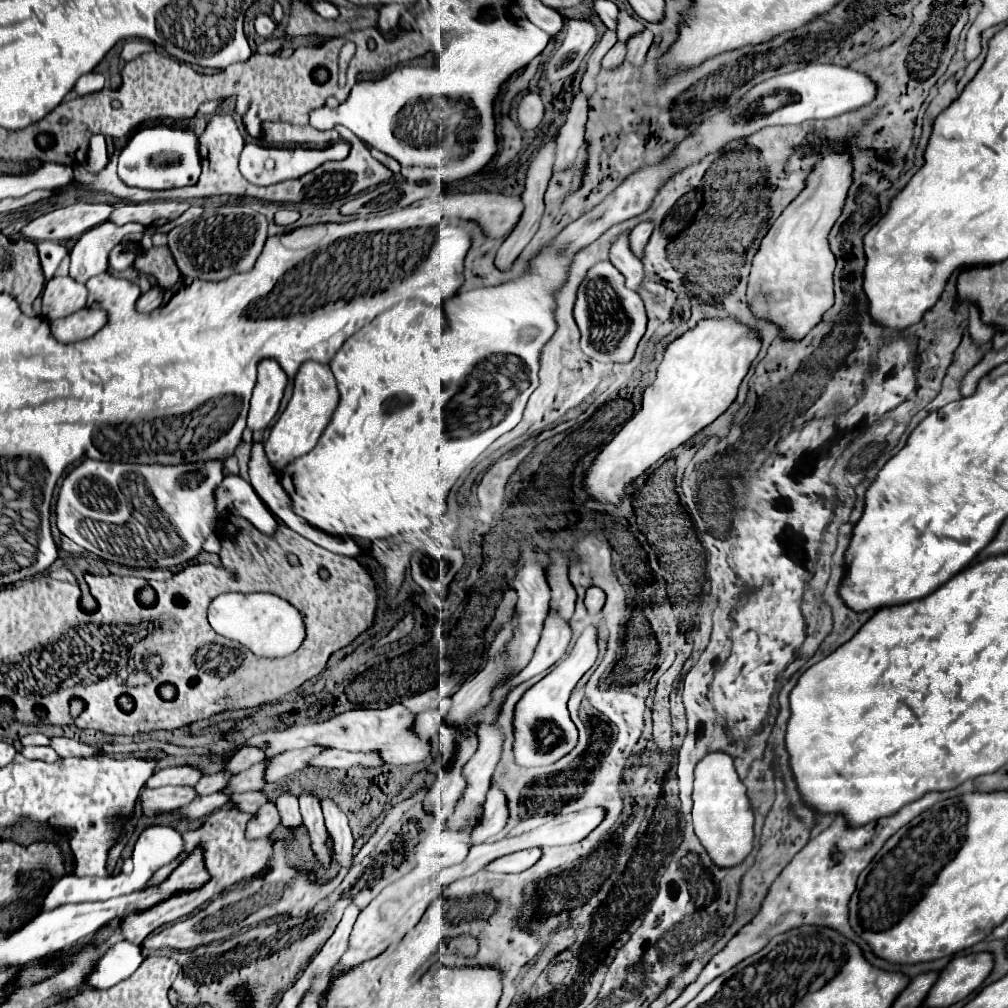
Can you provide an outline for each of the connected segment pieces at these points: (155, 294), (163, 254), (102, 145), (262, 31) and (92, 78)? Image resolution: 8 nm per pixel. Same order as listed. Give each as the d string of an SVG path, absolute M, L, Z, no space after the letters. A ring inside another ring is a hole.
M152 287L148 293L142 293L138 307L140 307L140 311L150 313L162 305L162 299L164 299L164 291L160 287Z
M152 247L150 251L142 251L142 255L138 255L134 267L138 271L142 271L144 275L156 277L156 281L162 289L170 289L180 281L180 271L178 271L168 247Z
M94 135L90 141L90 149L88 149L88 159L86 159L86 169L92 173L98 173L100 169L104 169L108 163L108 155L106 155L106 141L102 135Z
M258 15L254 25L256 25L256 33L260 37L270 37L274 33L274 29L276 29L276 23L274 23L274 19L270 15Z
M88 73L84 79L80 79L80 83L76 83L74 91L78 95L88 95L94 91L100 91L104 87L104 75L100 73Z

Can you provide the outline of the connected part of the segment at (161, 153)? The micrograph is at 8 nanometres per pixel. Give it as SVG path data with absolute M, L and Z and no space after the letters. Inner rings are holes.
M164 125L140 129L118 157L118 175L126 185L140 189L176 189L196 185L200 177L200 155L194 133ZM140 183L148 185L142 187Z

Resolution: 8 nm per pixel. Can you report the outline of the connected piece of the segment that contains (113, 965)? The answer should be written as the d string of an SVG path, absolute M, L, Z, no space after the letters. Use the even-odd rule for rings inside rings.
M116 943L114 949L110 949L104 959L98 963L98 969L90 975L88 985L96 989L108 989L116 985L118 981L130 977L140 963L144 961L142 951L138 945L132 943Z

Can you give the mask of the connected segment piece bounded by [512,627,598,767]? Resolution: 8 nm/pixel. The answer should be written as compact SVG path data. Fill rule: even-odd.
M588 627L576 641L566 658L542 681L524 693L514 713L514 761L520 767L542 767L560 761L578 745L578 729L570 719L566 703L578 679L594 665L598 656L597 631Z

